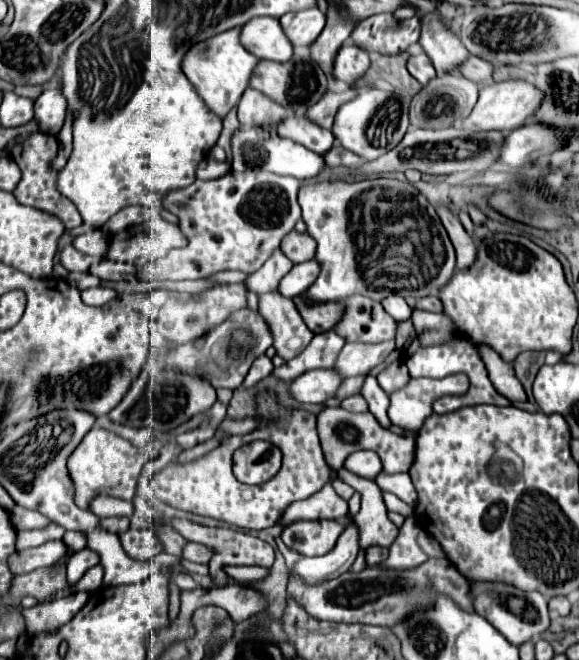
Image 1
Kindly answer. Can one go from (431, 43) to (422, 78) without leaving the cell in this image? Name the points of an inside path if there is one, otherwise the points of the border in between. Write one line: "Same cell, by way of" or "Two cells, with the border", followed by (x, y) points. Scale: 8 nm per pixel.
Two cells, with the border (419, 48), (421, 50), (424, 50), (426, 52), (426, 55), (428, 55), (428, 57), (432, 60), (434, 69), (436, 69), (437, 74)

